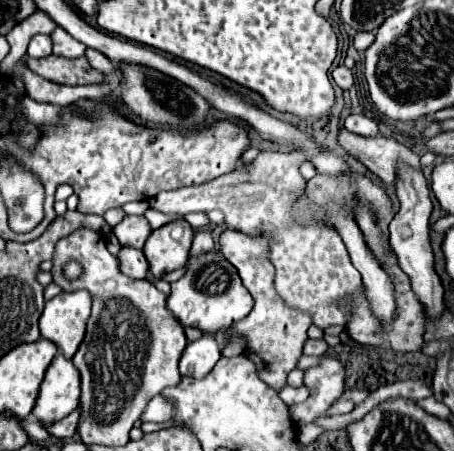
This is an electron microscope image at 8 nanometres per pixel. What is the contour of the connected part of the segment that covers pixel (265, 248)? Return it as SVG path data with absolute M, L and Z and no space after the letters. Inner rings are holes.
M225 229L223 235L219 237L219 245L223 257L239 271L243 285L249 289L255 301L253 311L245 319L235 323L231 327L231 333L241 333L247 337L245 355L257 365L259 377L275 391L281 391L281 387L285 387L285 379L289 371L297 367L297 361L301 357L303 343L307 341L307 329L311 325L311 315L307 311L291 309L277 295L273 287L275 269L269 261L269 237L241 235L241 231Z

